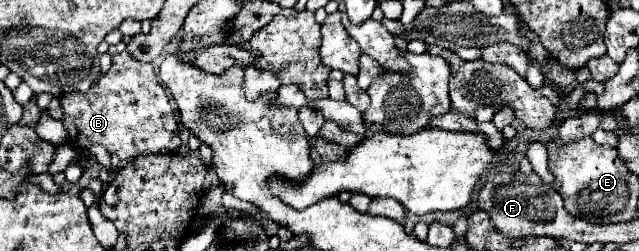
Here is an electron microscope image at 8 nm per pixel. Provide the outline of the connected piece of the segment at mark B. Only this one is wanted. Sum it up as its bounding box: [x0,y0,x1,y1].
[60,52,181,160]

